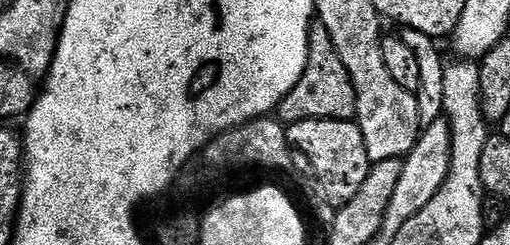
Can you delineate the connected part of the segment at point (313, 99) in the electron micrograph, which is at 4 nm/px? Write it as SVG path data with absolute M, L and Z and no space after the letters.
M320 21L309 24L309 56L303 77L287 93L287 97L277 107L276 118L282 124L298 123L301 119L347 119L352 120L357 114L357 98L355 85L351 81L351 73L347 73L347 65L343 65L343 57L335 49L331 41L331 33L327 33L327 25Z

